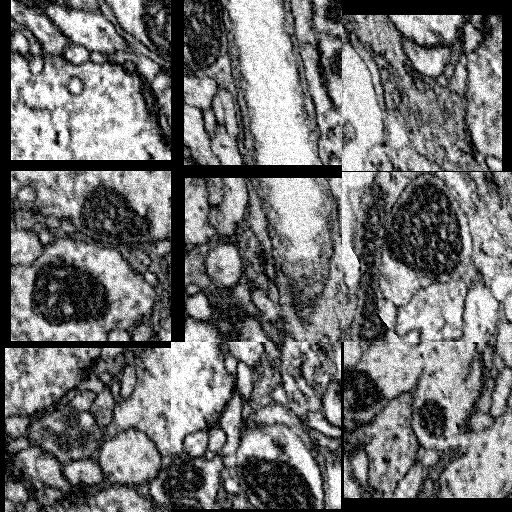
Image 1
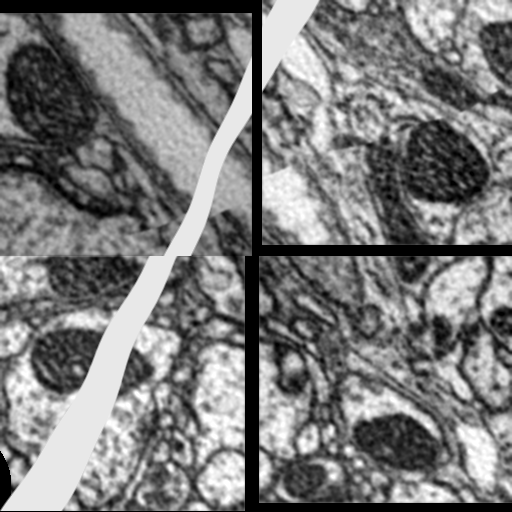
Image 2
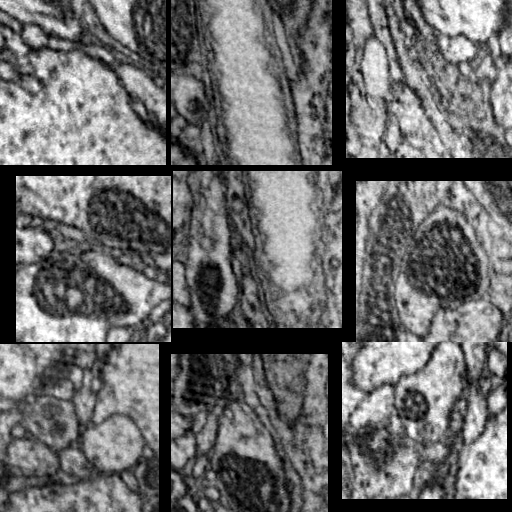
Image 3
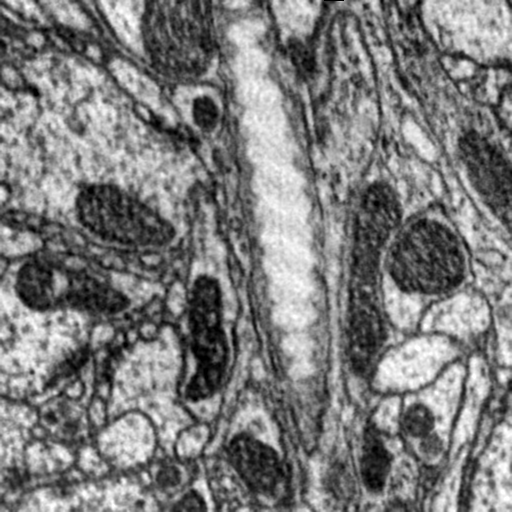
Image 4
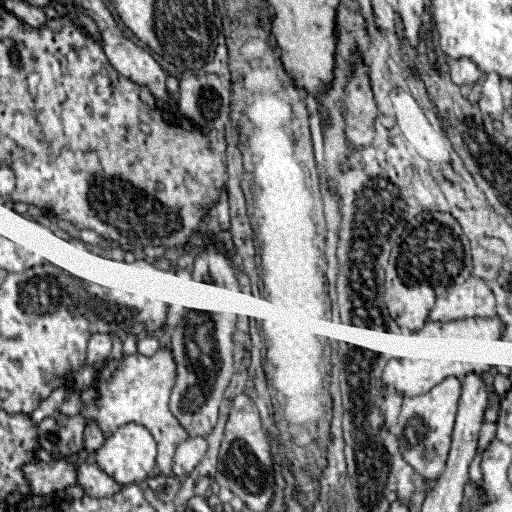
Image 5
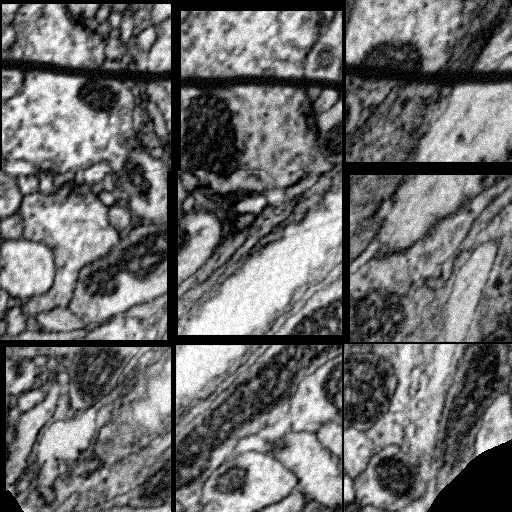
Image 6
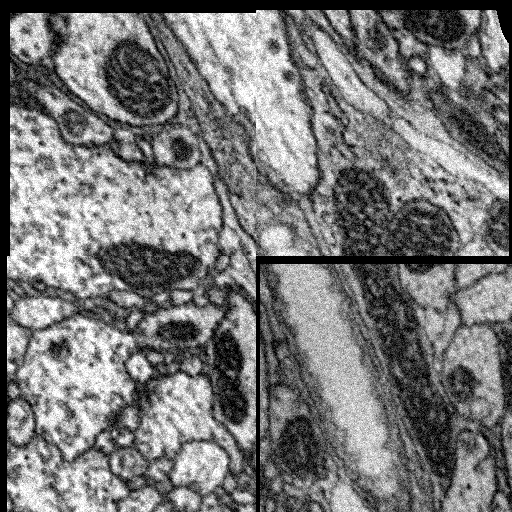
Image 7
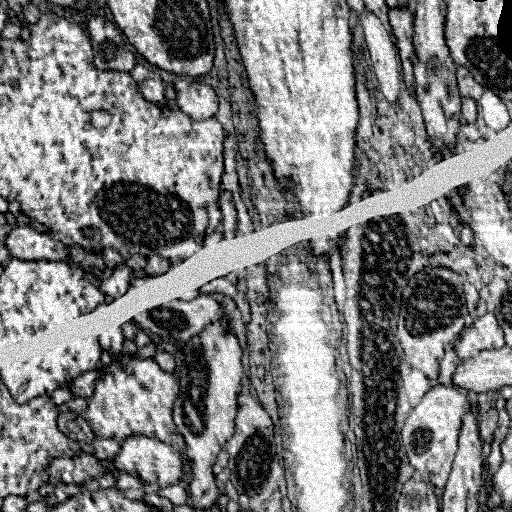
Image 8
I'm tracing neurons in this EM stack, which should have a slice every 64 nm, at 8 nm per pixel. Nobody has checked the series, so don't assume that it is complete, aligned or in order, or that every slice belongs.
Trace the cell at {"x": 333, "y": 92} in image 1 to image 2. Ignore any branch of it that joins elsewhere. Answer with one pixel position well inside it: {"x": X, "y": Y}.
{"x": 225, "y": 71}

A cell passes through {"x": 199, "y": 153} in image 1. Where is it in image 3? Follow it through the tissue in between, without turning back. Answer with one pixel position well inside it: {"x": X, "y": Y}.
{"x": 137, "y": 82}

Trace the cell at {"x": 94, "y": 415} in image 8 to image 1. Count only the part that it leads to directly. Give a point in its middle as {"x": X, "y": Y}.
{"x": 178, "y": 385}

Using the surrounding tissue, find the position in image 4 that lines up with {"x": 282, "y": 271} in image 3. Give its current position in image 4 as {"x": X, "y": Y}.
{"x": 280, "y": 285}

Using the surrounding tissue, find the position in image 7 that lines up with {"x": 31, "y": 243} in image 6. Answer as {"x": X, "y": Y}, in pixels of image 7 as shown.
{"x": 178, "y": 452}

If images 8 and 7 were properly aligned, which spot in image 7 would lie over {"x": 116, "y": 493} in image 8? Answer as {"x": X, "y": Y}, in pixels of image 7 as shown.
{"x": 184, "y": 510}

